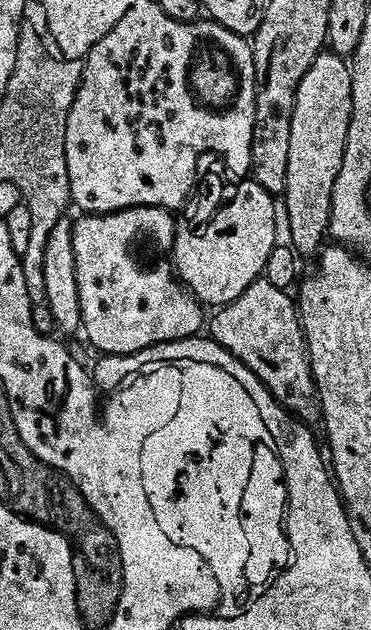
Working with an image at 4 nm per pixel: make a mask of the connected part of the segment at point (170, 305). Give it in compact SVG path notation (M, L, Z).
M141 205L139 209L125 209L119 213L82 215L74 221L82 329L87 339L99 349L99 354L131 357L158 345L197 338L201 329L203 332L208 321L202 314L204 306L176 276L172 254L178 225L174 217L171 210Z

